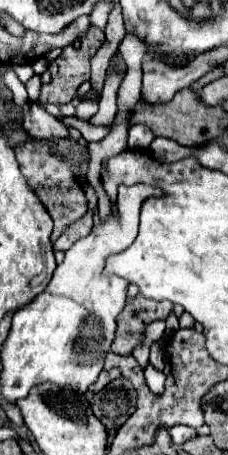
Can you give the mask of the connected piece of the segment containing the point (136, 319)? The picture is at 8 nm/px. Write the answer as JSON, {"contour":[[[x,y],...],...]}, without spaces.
{"contour":[[[137,296],[137,298],[129,298],[125,302],[123,312],[117,316],[117,330],[115,330],[115,340],[111,344],[111,350],[115,354],[131,354],[133,348],[137,348],[143,342],[145,336],[145,328],[159,320],[169,316],[173,304],[167,304],[167,300],[163,302],[155,302],[155,300],[147,300],[145,296]]]}

